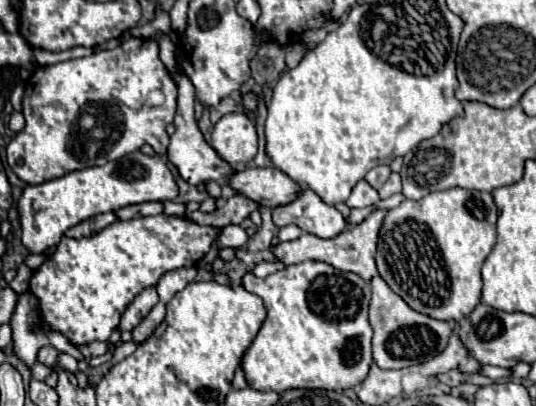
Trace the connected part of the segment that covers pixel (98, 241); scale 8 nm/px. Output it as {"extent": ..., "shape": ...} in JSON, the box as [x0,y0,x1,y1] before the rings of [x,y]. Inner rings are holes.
{"extent":[30,214,218,344],"shape":[[[166,214],[126,222],[116,220],[104,230],[80,240],[64,236],[30,280],[30,292],[38,298],[44,328],[62,332],[72,344],[108,340],[126,304],[142,288],[156,286],[170,270],[196,266],[216,236],[218,228],[214,226],[198,226],[186,218]]]}

